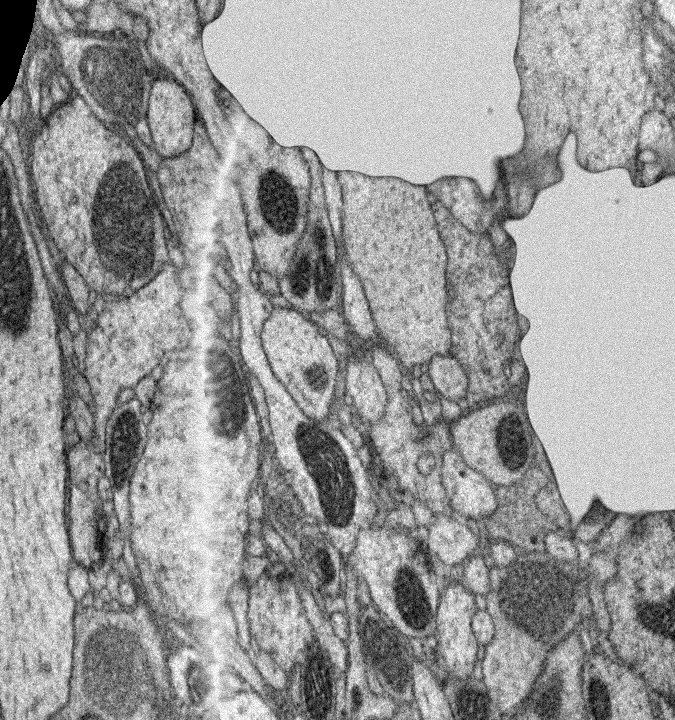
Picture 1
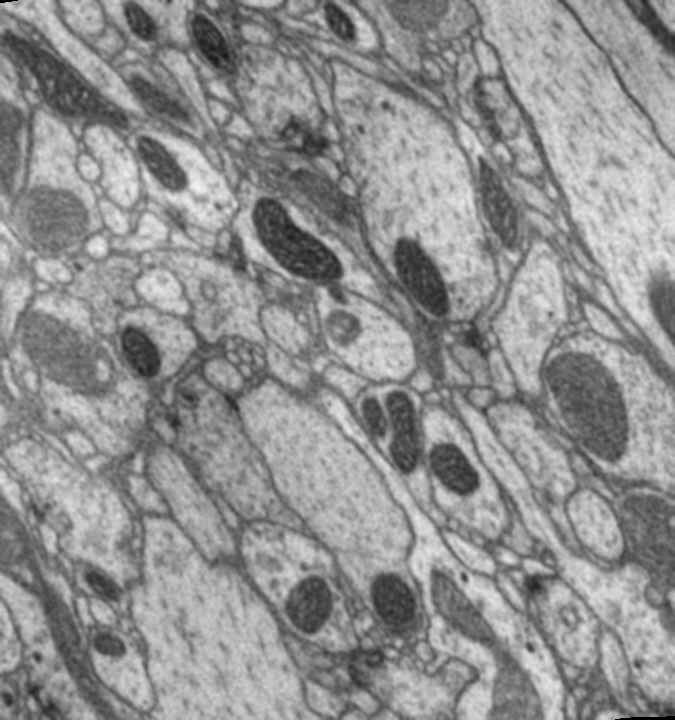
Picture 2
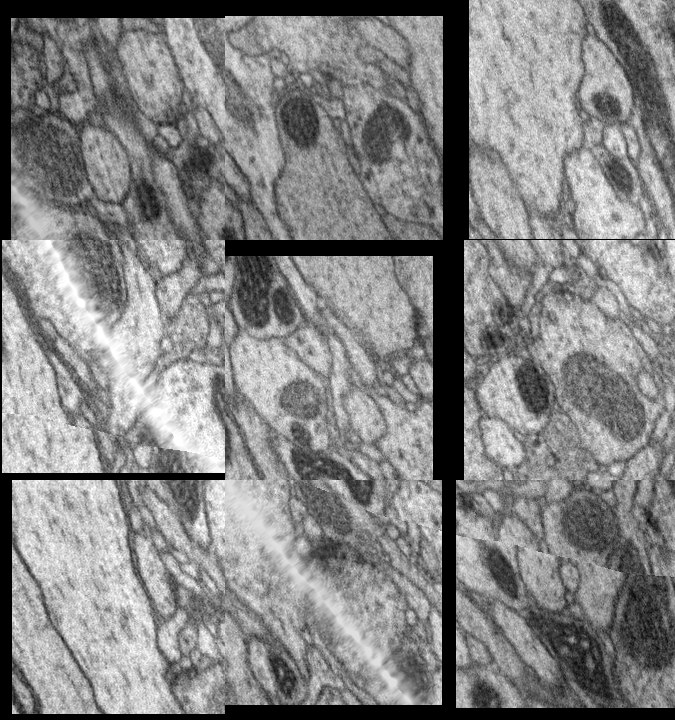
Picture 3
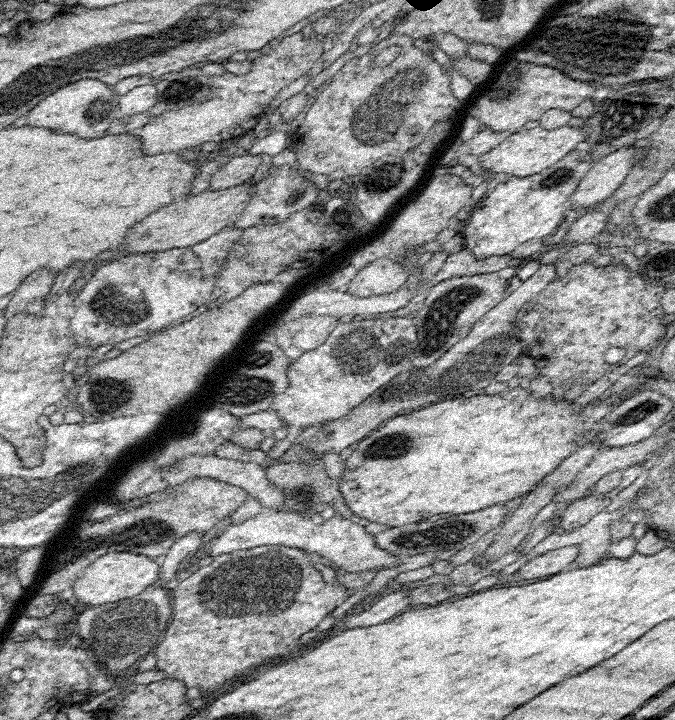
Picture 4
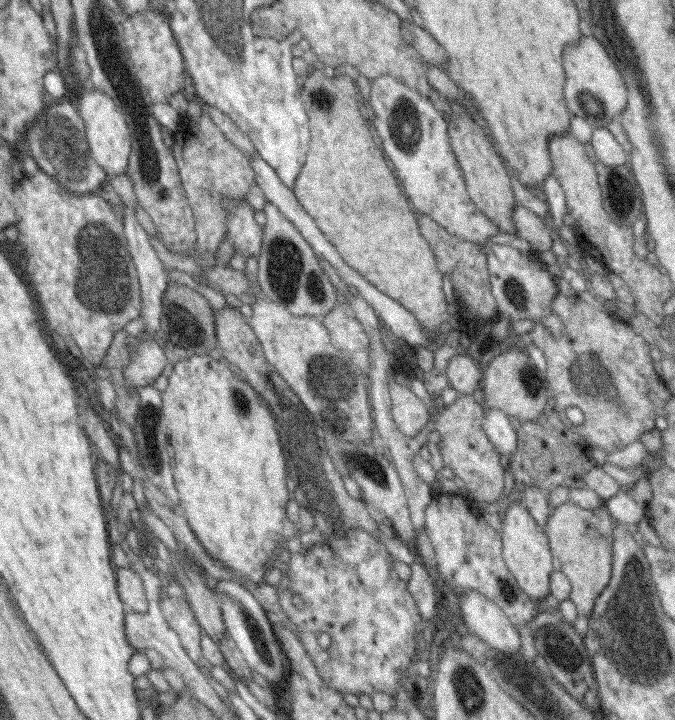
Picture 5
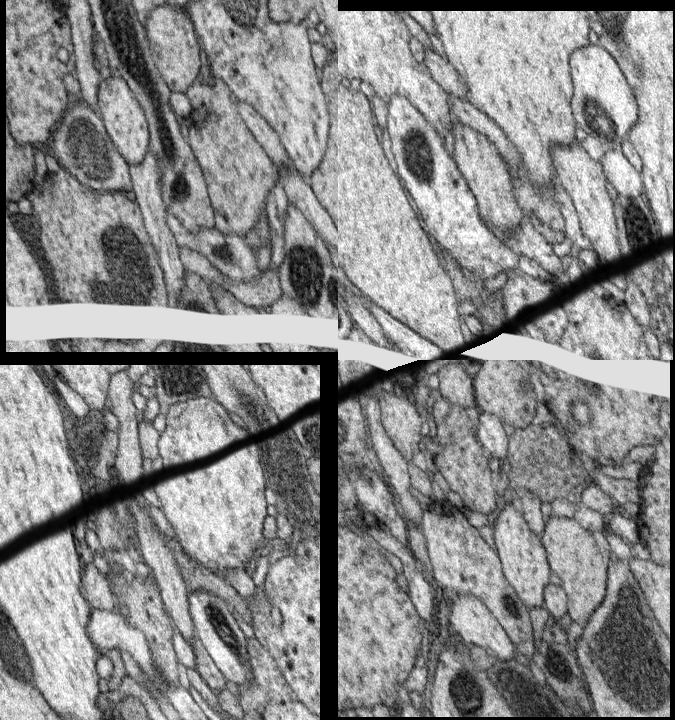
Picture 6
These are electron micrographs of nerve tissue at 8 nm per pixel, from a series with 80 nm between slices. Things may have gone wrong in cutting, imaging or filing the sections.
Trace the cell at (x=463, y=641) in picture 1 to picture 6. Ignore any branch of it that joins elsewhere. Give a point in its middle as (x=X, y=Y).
(x=524, y=558)

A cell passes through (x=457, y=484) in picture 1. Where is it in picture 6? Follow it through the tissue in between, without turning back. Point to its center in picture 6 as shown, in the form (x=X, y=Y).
(x=495, y=441)

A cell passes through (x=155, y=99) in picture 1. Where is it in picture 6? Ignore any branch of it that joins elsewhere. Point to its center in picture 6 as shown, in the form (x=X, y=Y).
(x=123, y=115)

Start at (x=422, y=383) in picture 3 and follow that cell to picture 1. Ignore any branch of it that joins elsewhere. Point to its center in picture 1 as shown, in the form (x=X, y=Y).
(x=446, y=374)

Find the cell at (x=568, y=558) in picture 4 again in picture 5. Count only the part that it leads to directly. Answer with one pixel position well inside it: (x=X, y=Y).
(x=130, y=587)

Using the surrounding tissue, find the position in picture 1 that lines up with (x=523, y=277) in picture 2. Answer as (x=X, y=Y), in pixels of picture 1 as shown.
(x=133, y=368)

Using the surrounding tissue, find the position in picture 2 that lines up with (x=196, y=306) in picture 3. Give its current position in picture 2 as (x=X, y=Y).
(x=470, y=378)

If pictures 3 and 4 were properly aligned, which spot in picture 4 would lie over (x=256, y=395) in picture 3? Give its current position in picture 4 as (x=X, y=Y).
(x=355, y=400)

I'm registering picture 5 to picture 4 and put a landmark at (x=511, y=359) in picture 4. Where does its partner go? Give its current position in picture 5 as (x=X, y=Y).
(x=320, y=532)

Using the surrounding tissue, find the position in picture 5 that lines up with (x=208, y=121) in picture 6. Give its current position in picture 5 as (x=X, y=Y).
(x=192, y=135)

